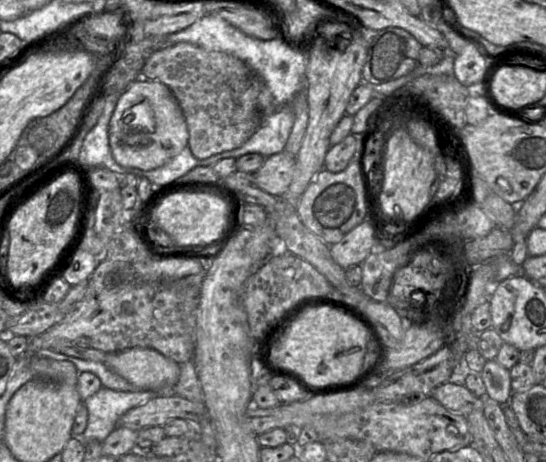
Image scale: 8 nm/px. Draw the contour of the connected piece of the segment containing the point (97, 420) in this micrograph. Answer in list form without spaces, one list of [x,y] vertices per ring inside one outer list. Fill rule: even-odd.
[[[102,387],[83,401],[88,410],[88,424],[84,433],[75,438],[80,439],[84,445],[93,440],[103,443],[117,427],[117,422],[123,414],[157,396],[157,392],[149,390],[123,392]]]

